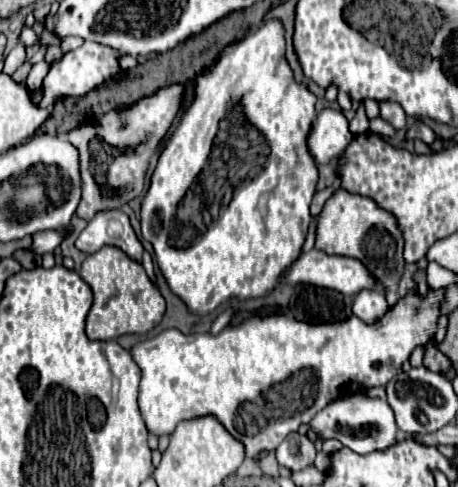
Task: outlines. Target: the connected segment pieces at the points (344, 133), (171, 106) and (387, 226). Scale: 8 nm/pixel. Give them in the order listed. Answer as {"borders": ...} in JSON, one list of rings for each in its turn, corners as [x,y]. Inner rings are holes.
{"borders":[[[[322,110],[310,128],[308,150],[318,164],[328,164],[332,158],[340,156],[350,144],[352,134],[348,130],[348,120],[340,110]]],[[[182,86],[158,90],[152,98],[144,98],[128,110],[112,110],[98,124],[84,124],[68,134],[70,144],[80,154],[82,202],[76,210],[78,218],[90,220],[100,210],[120,208],[132,198],[142,196],[148,160],[168,132],[178,112],[182,92]]],[[[336,190],[318,216],[316,248],[326,254],[338,254],[360,260],[370,270],[370,276],[384,288],[388,304],[390,306],[396,304],[398,282],[406,268],[402,256],[404,236],[394,214],[382,210],[372,198],[362,198],[356,194],[348,194],[346,190]],[[364,242],[366,242],[366,254],[364,254]]]]}

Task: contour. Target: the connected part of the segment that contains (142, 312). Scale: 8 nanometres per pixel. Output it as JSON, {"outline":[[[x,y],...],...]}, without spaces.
{"outline":[[[104,246],[82,262],[78,274],[94,292],[94,304],[86,318],[86,334],[90,340],[116,340],[124,334],[146,334],[160,324],[166,308],[162,294],[150,282],[142,264],[130,260],[122,250]]]}

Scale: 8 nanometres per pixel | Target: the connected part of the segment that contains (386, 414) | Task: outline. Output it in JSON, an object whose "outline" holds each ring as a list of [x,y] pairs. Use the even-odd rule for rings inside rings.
{"outline":[[[352,394],[346,398],[338,398],[330,402],[330,406],[322,408],[308,424],[308,440],[334,440],[338,438],[342,446],[354,450],[356,454],[370,454],[370,452],[386,452],[394,444],[400,442],[400,430],[394,422],[394,412],[390,410],[388,402],[382,398],[372,398],[368,394]]]}

